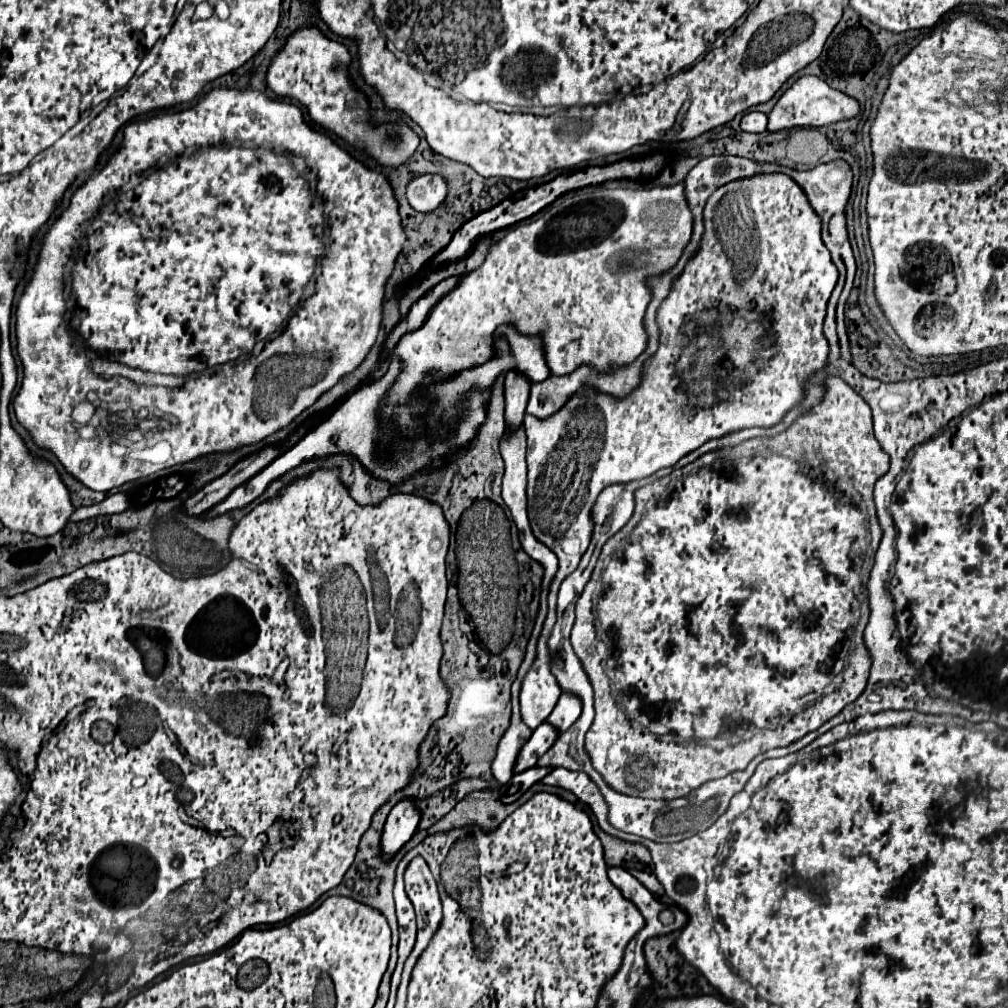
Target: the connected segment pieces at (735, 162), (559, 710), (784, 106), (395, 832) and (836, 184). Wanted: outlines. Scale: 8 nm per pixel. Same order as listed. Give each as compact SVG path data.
M715 155L715 157L705 157L701 159L685 177L683 185L685 185L685 195L687 195L687 203L689 203L689 209L693 213L693 235L689 239L689 243L685 245L687 251L683 251L683 257L679 257L677 265L673 267L673 273L675 277L683 271L687 259L699 249L699 239L701 239L701 233L703 233L703 217L701 217L701 211L703 211L703 205L705 201L709 199L709 195L721 187L723 183L729 183L731 179L739 179L739 177L747 177L747 175L753 175L753 173L761 173L761 167L763 163L757 163L757 161L751 161L751 159L745 159L745 157L733 157L733 155Z
M563 691L559 701L557 701L557 705L555 705L555 709L553 709L553 713L551 713L549 723L555 725L563 733L563 731L567 731L579 719L581 707L583 707L581 699L575 693Z
M799 77L777 101L773 111L769 113L769 131L781 131L791 127L825 127L837 121L853 119L861 111L859 101L843 91L829 87L819 77Z
M403 797L389 813L383 829L383 855L395 855L403 843L411 839L421 817L419 801L413 797Z
M833 159L829 163L821 163L811 171L797 171L787 167L787 173L793 175L793 179L807 191L807 197L811 199L811 205L815 207L817 215L823 219L823 235L847 235L847 203L851 197L851 185L853 185L853 171L851 165L845 159Z

